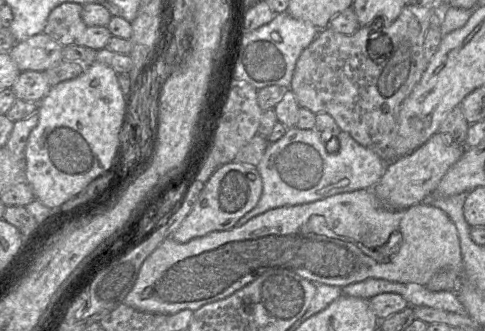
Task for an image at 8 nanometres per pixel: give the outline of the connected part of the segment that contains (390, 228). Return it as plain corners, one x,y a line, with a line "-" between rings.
361,189
311,203
274,208
242,226
213,231
187,243
167,238
143,262
136,282
123,303
136,310
156,314
175,314
185,309
196,311
277,269
292,272
314,284
341,288
369,278
425,286
441,270
452,270
462,275
463,259
456,226
444,211
428,203
418,203
402,210
386,209
379,205
371,189

